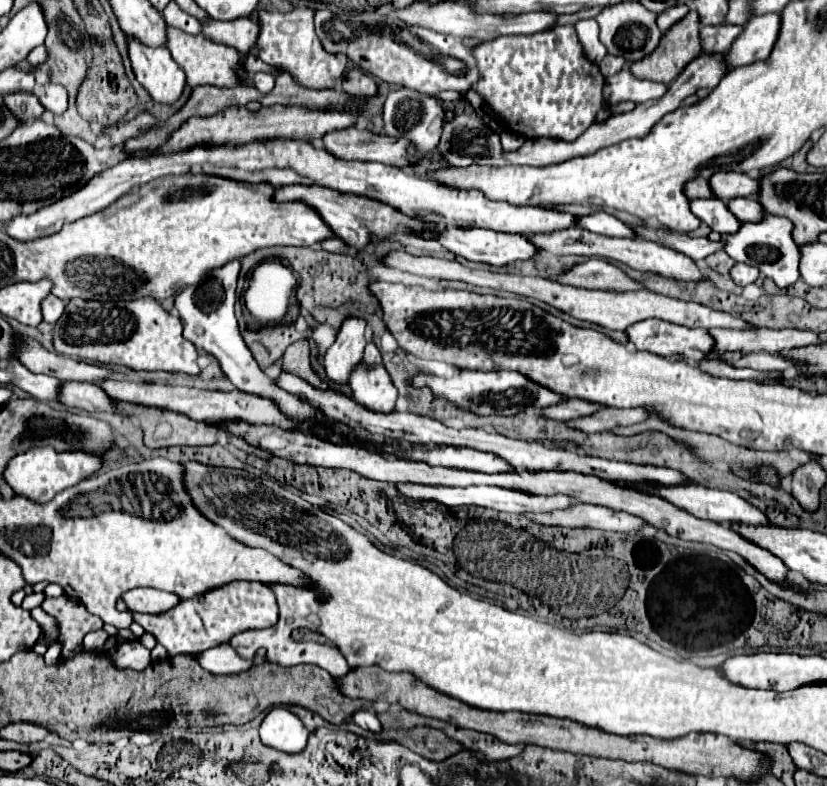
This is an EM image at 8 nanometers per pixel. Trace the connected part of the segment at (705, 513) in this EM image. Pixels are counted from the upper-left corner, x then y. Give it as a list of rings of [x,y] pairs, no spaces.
[[[634,485],[638,489],[656,493],[660,497],[664,497],[666,501],[674,503],[676,507],[682,507],[684,511],[688,511],[690,515],[698,517],[698,519],[708,519],[708,521],[716,521],[716,523],[744,523],[744,525],[768,525],[768,517],[758,511],[754,505],[750,505],[748,501],[744,501],[742,497],[730,493],[730,491],[720,491],[720,489],[710,489],[704,485],[678,485],[678,487],[670,487],[670,489],[660,489],[660,487],[652,487],[652,485]]]

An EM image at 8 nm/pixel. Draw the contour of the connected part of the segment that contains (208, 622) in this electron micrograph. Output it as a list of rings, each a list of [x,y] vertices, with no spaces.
[[[232,581],[192,599],[182,599],[176,607],[150,615],[134,613],[134,621],[150,631],[170,655],[198,655],[210,647],[226,643],[232,635],[244,629],[266,629],[278,621],[278,605],[274,593],[256,581]]]

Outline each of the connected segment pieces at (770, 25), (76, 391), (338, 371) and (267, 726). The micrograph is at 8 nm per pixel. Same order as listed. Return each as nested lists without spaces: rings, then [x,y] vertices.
[[[780,13],[758,15],[748,21],[744,33],[734,41],[734,47],[726,53],[730,59],[730,69],[770,55],[780,31]]]
[[[76,381],[62,383],[56,401],[66,407],[84,409],[88,413],[100,413],[100,411],[114,413],[114,405],[110,403],[110,397],[104,393],[102,387],[92,383],[76,383]]]
[[[350,315],[342,321],[336,341],[328,347],[322,359],[328,379],[336,383],[348,383],[350,369],[354,367],[354,363],[362,361],[362,353],[366,345],[364,329],[366,329],[366,321],[362,317]]]
[[[274,707],[260,725],[260,739],[264,745],[270,745],[274,749],[296,753],[306,747],[308,729],[300,721],[300,717],[286,707]]]

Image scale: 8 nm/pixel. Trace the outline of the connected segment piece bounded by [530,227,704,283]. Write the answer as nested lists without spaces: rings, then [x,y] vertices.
[[[570,227],[570,231],[556,231],[554,235],[530,235],[542,251],[552,251],[552,253],[562,253],[562,255],[582,255],[582,257],[604,257],[604,259],[614,259],[620,263],[626,263],[628,267],[636,271],[648,271],[654,275],[662,275],[668,279],[678,279],[678,281],[704,281],[702,271],[698,265],[688,257],[678,251],[672,251],[666,245],[644,241],[640,237],[636,239],[614,239],[606,235],[598,235],[592,231],[586,231],[582,227]]]

